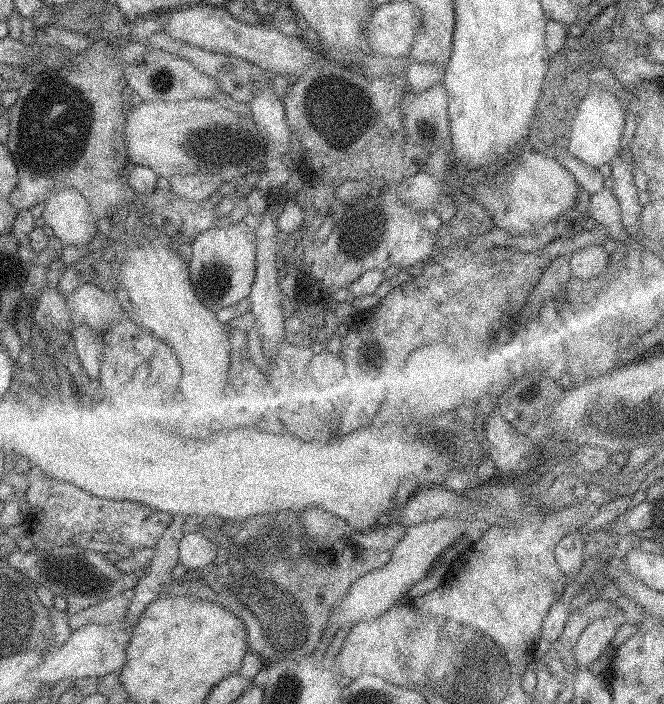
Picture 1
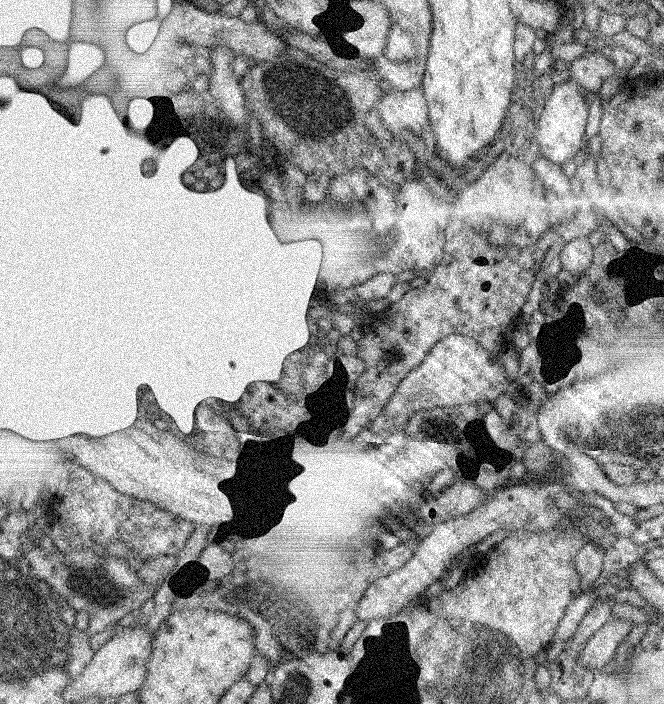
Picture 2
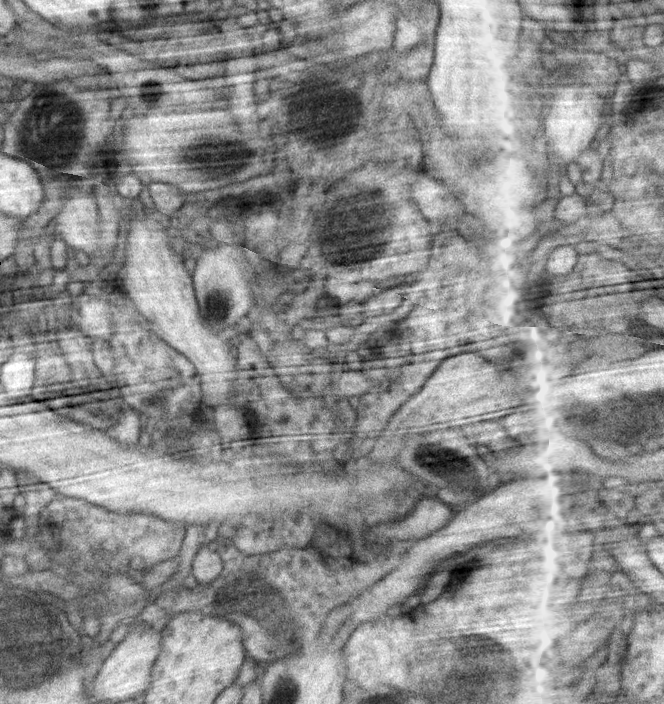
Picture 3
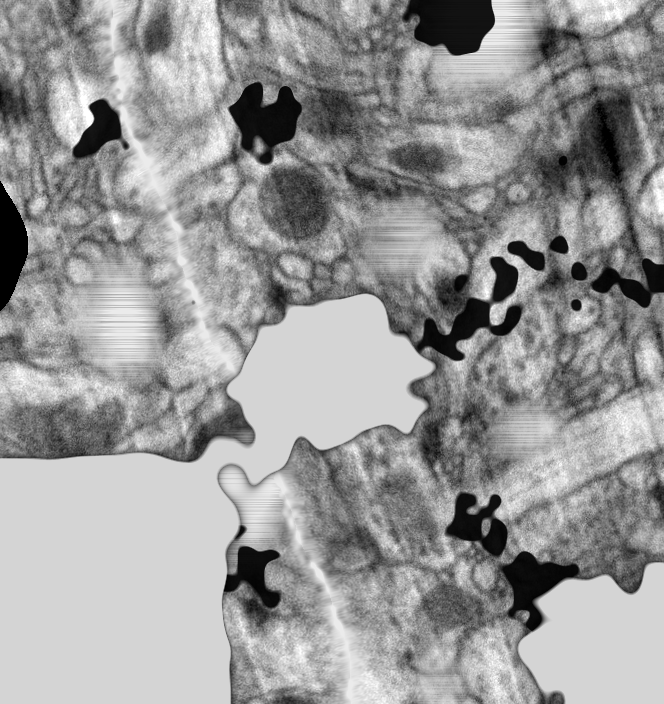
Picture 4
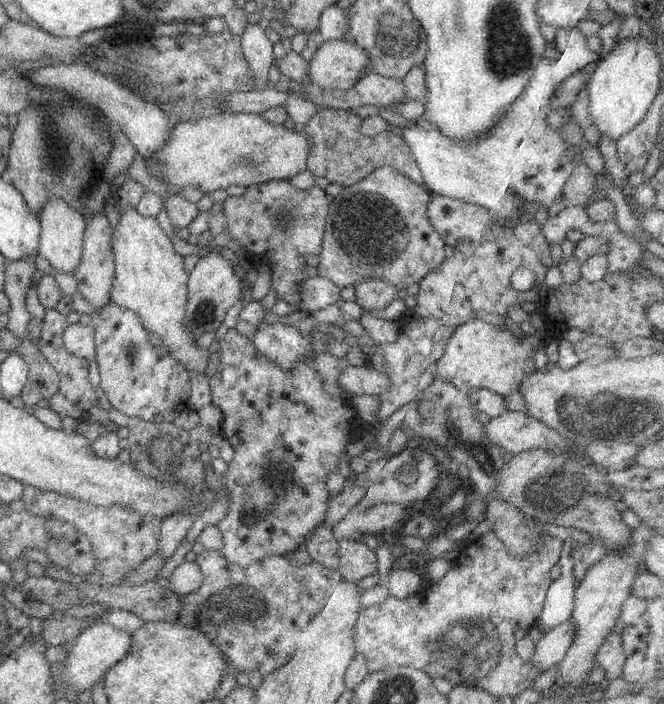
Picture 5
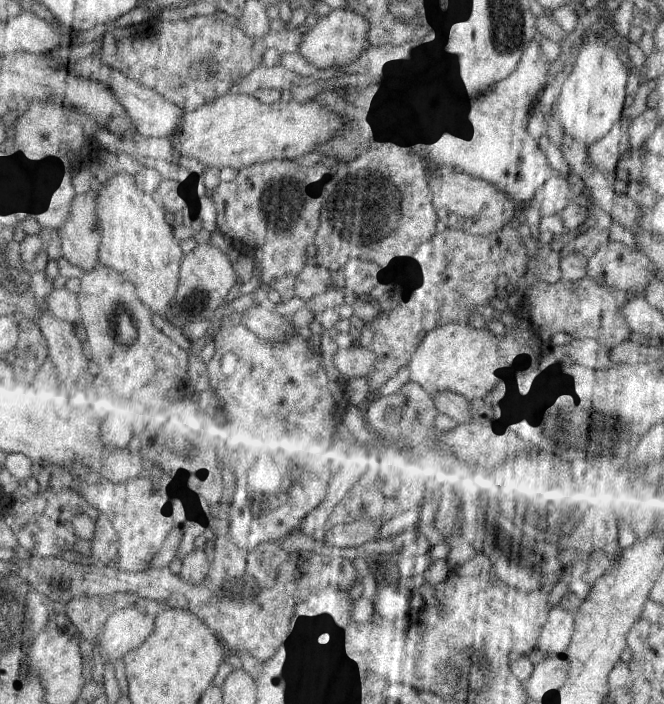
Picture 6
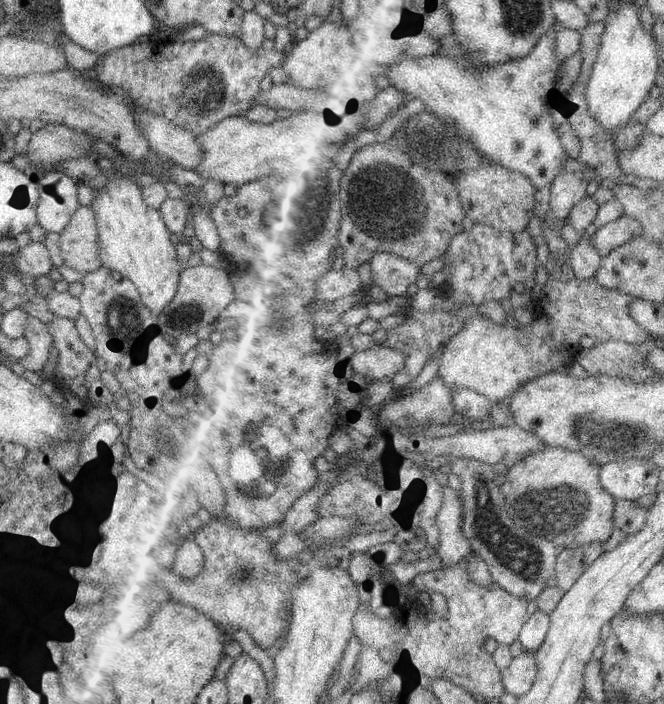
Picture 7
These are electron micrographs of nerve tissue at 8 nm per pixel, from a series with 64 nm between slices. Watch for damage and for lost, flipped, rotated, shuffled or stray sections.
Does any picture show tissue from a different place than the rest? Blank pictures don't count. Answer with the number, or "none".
none

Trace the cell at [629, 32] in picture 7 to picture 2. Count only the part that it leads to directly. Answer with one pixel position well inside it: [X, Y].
[562, 128]

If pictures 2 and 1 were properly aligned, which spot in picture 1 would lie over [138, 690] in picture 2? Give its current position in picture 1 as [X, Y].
[118, 674]

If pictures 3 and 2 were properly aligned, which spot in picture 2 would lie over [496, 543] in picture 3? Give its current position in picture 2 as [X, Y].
[514, 534]

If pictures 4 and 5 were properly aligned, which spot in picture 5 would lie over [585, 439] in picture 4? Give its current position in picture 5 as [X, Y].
[65, 456]

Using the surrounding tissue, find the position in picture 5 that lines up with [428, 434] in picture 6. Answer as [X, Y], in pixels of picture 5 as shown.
[460, 426]

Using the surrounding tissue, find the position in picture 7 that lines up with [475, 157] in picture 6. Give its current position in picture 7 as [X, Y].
[491, 146]

